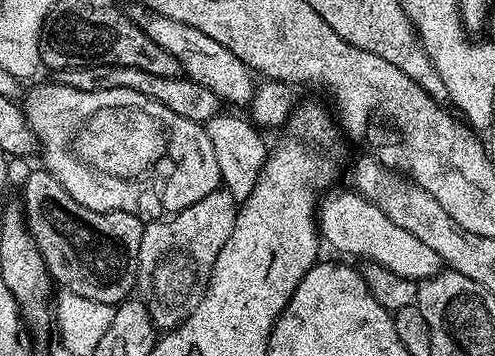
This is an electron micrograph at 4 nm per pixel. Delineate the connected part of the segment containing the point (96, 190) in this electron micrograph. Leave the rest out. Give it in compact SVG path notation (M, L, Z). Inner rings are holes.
M51 81L27 93L24 112L38 139L41 166L64 185L77 203L93 211L123 211L137 219L153 221L188 209L188 205L196 205L196 201L222 187L216 149L212 149L205 126L176 117L172 109L164 109L160 101L152 101L144 93L132 93L132 89L85 91Z

